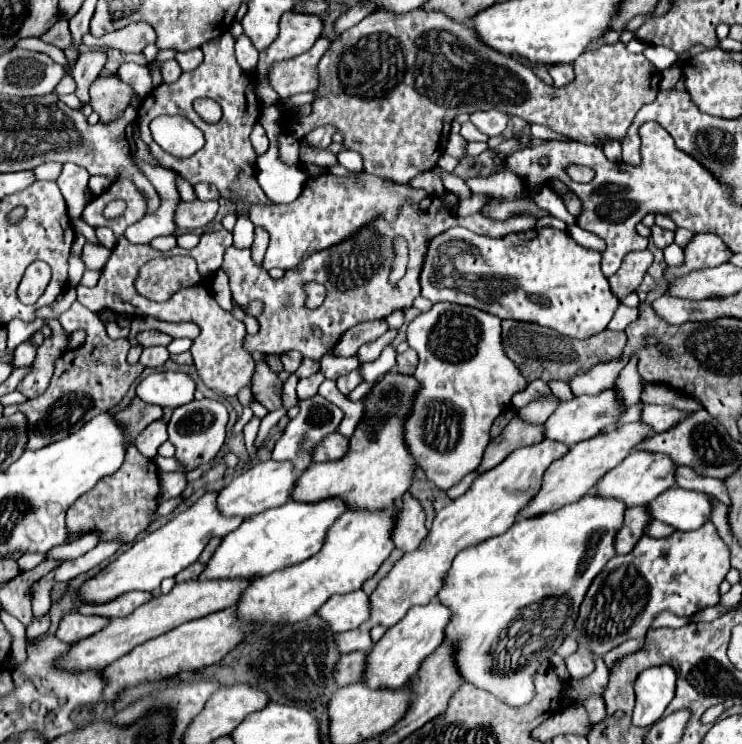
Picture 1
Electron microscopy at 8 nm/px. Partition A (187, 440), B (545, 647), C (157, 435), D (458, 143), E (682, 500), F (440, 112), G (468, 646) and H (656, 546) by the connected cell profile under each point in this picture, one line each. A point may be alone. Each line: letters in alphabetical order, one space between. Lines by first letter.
A
B G
C
D
E
F
H

